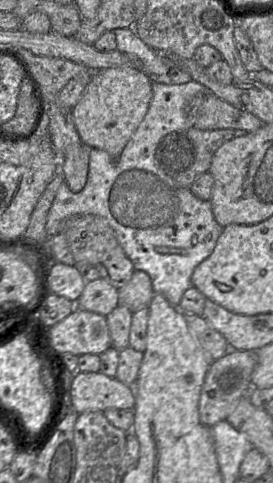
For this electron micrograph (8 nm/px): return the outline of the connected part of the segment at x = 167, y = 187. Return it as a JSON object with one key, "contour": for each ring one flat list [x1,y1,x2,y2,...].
{"contour":[[195,81,179,85,152,83,148,111,118,161,115,162,105,151,89,149,85,187,73,193,63,182,46,220,50,237,62,232,63,221,73,215,91,214,104,218,133,263,134,270,146,272,154,292,162,294,175,307,178,307,184,292,193,286,191,276,194,269,213,253,224,227,215,220,210,200,201,200,190,189,178,187,159,167,155,153,166,135,191,127,186,106,202,93,212,92]]}

